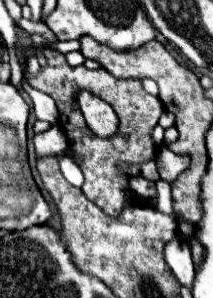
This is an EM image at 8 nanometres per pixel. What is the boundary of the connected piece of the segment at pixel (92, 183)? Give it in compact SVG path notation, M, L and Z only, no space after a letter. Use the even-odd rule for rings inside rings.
M45 46L43 54L47 58L47 66L43 66L37 74L29 74L25 70L23 76L29 86L49 94L57 102L61 128L65 130L71 148L75 148L75 152L79 152L79 156L83 156L81 170L85 174L85 184L83 184L85 196L91 202L95 202L103 212L117 216L123 210L123 206L137 202L137 198L131 192L131 186L127 184L127 176L123 172L119 172L115 168L115 164L117 162L141 164L141 162L147 162L155 154L151 130L157 126L159 116L163 114L163 104L157 96L147 94L139 80L133 80L133 78L119 80L103 68L97 68L97 70L89 70L87 66L73 68L67 64L65 54L49 48L49 46ZM81 90L89 90L91 94L99 96L101 100L105 100L107 104L113 106L113 110L119 118L119 124L121 124L117 134L113 134L109 138L99 138L97 134L93 134L89 130L89 126L85 124L83 116L79 112L79 104L77 104L77 94Z

